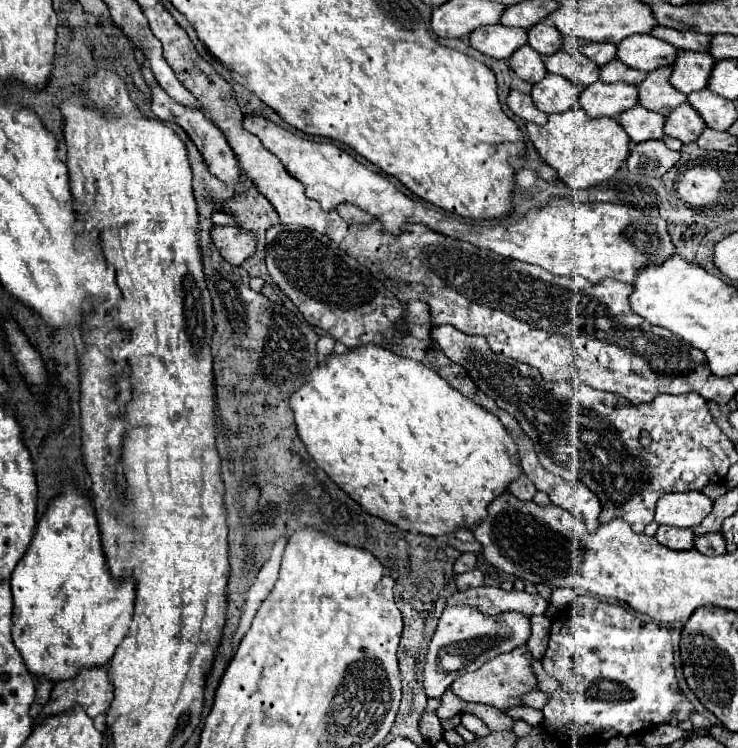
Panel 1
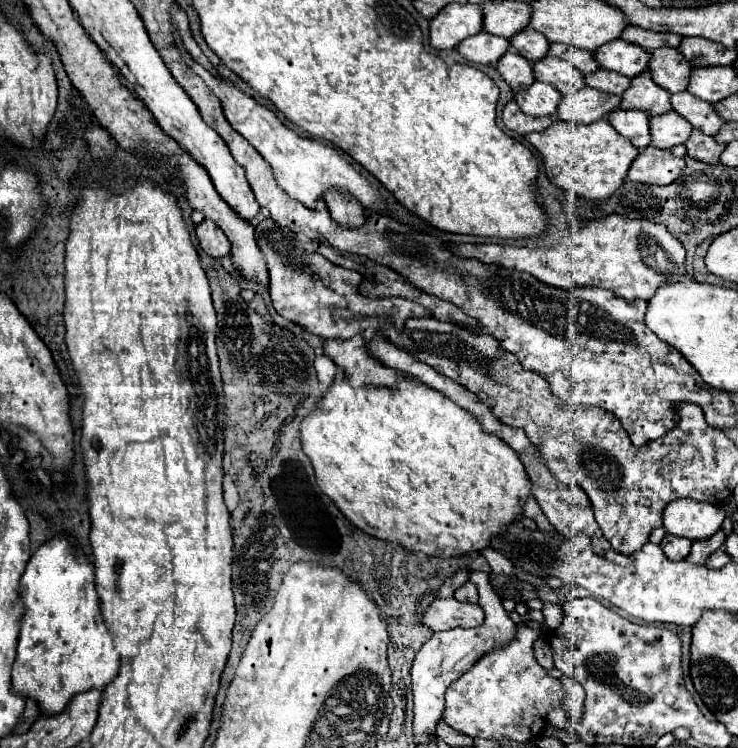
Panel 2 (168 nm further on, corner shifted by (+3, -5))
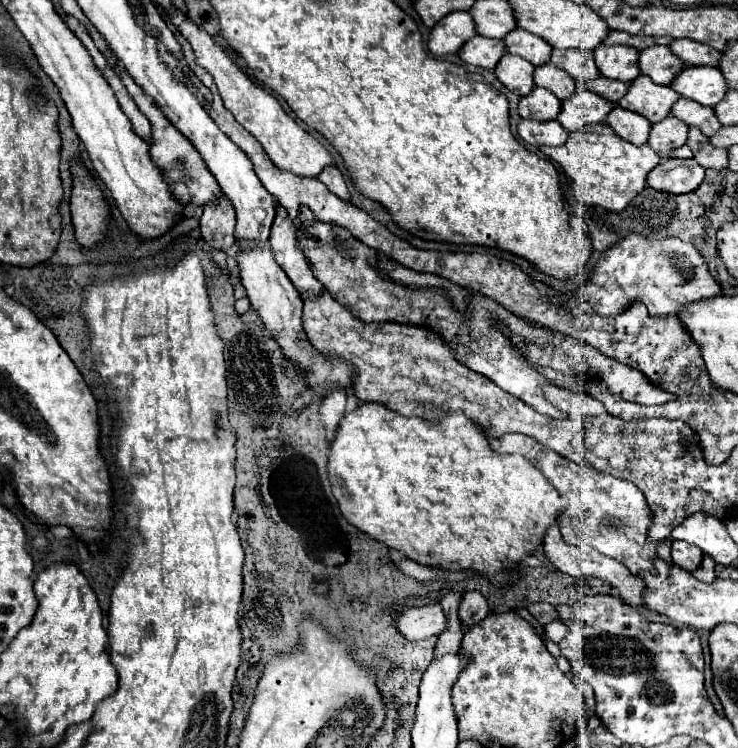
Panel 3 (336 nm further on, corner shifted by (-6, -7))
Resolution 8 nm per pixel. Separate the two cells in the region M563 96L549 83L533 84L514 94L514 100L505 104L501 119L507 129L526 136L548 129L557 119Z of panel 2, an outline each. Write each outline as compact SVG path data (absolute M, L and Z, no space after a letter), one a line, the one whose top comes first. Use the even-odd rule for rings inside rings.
M534 81L533 84L514 94L514 100L523 113L535 118L557 119L563 96L549 83Z
M515 100L508 101L502 111L501 119L505 127L523 136L532 132L544 131L555 121L552 117L535 118L523 113Z

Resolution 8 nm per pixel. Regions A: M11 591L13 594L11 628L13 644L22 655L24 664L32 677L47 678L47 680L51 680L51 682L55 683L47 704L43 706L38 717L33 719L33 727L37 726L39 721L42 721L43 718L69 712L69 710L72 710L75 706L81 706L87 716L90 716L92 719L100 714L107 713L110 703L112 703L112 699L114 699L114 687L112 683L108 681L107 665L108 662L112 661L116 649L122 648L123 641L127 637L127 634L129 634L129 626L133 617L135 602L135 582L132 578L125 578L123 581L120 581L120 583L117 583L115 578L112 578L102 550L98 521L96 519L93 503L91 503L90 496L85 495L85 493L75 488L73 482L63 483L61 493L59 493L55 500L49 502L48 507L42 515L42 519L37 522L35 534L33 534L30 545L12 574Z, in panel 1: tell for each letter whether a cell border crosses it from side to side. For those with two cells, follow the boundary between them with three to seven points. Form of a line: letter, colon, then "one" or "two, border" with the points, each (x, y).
A: two, border (106, 666), (84, 667), (73, 677), (62, 679), (55, 683)

